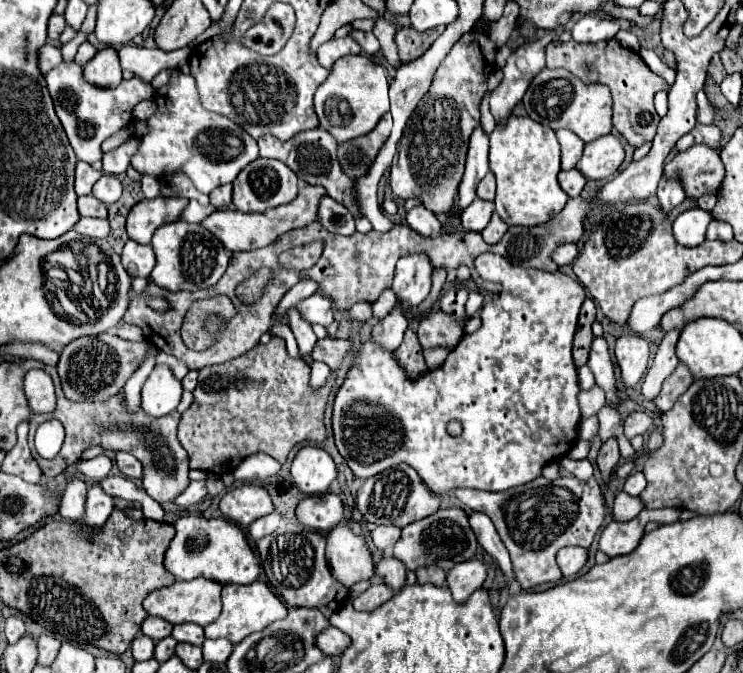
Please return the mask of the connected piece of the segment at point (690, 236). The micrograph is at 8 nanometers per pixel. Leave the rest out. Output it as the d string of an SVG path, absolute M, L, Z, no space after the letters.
M692 207L682 211L674 221L674 237L684 247L696 247L706 237L706 227L712 221L712 213L702 211L700 207Z

